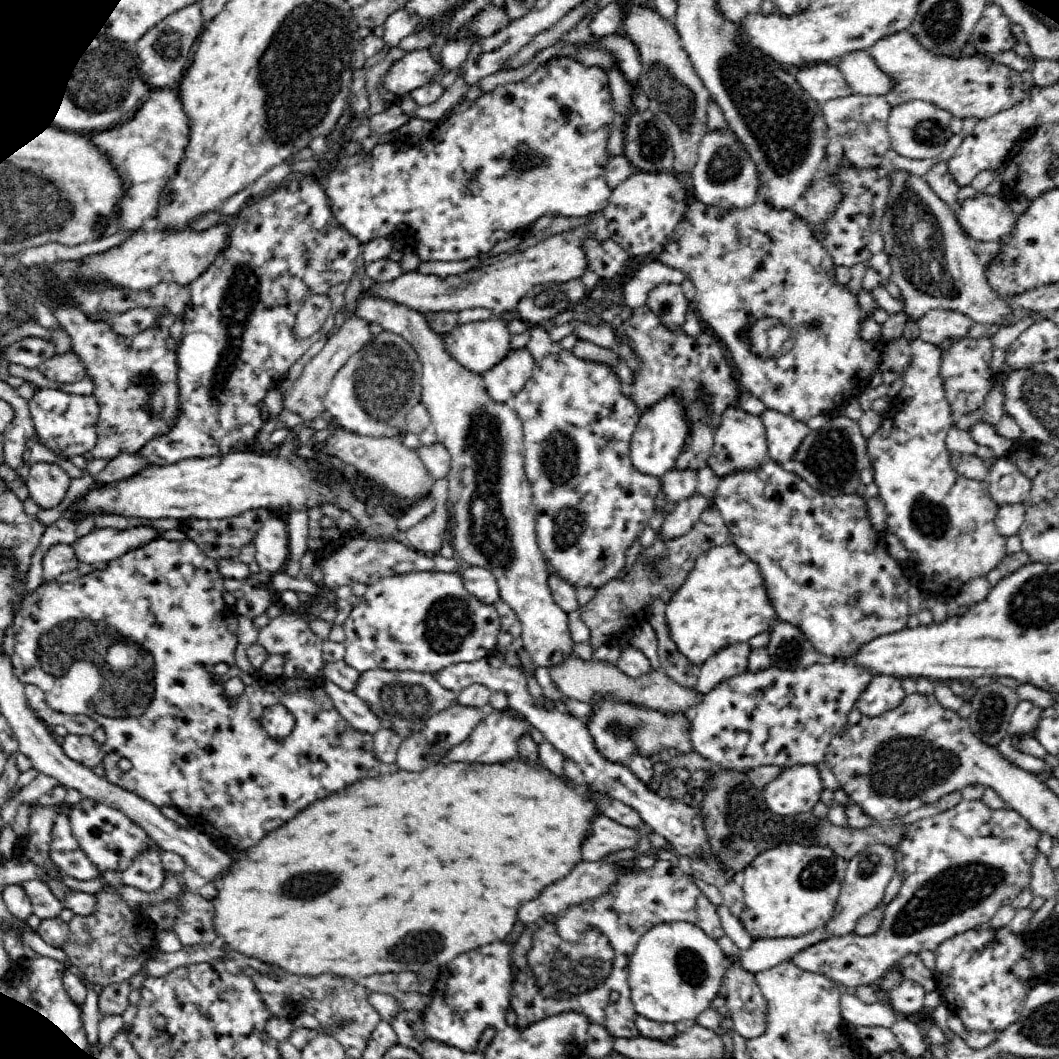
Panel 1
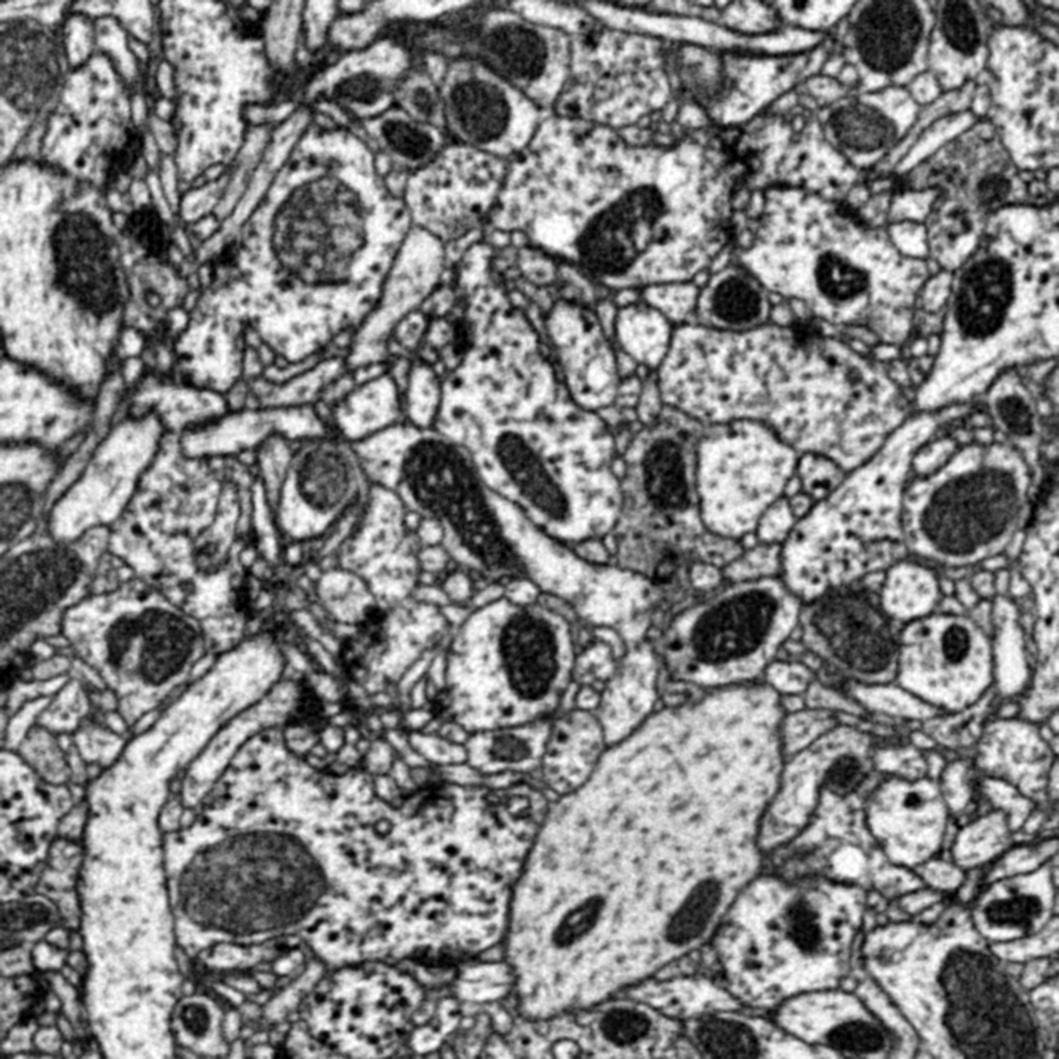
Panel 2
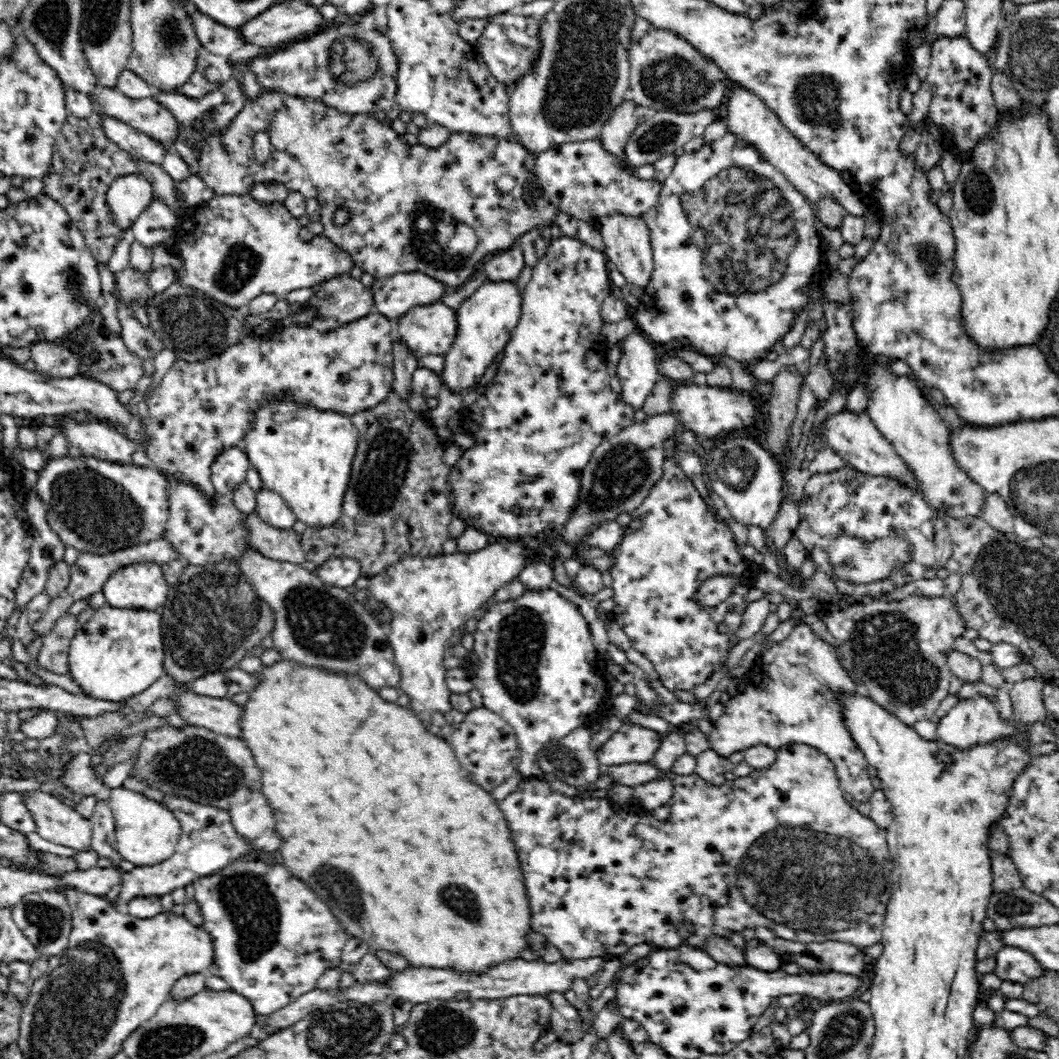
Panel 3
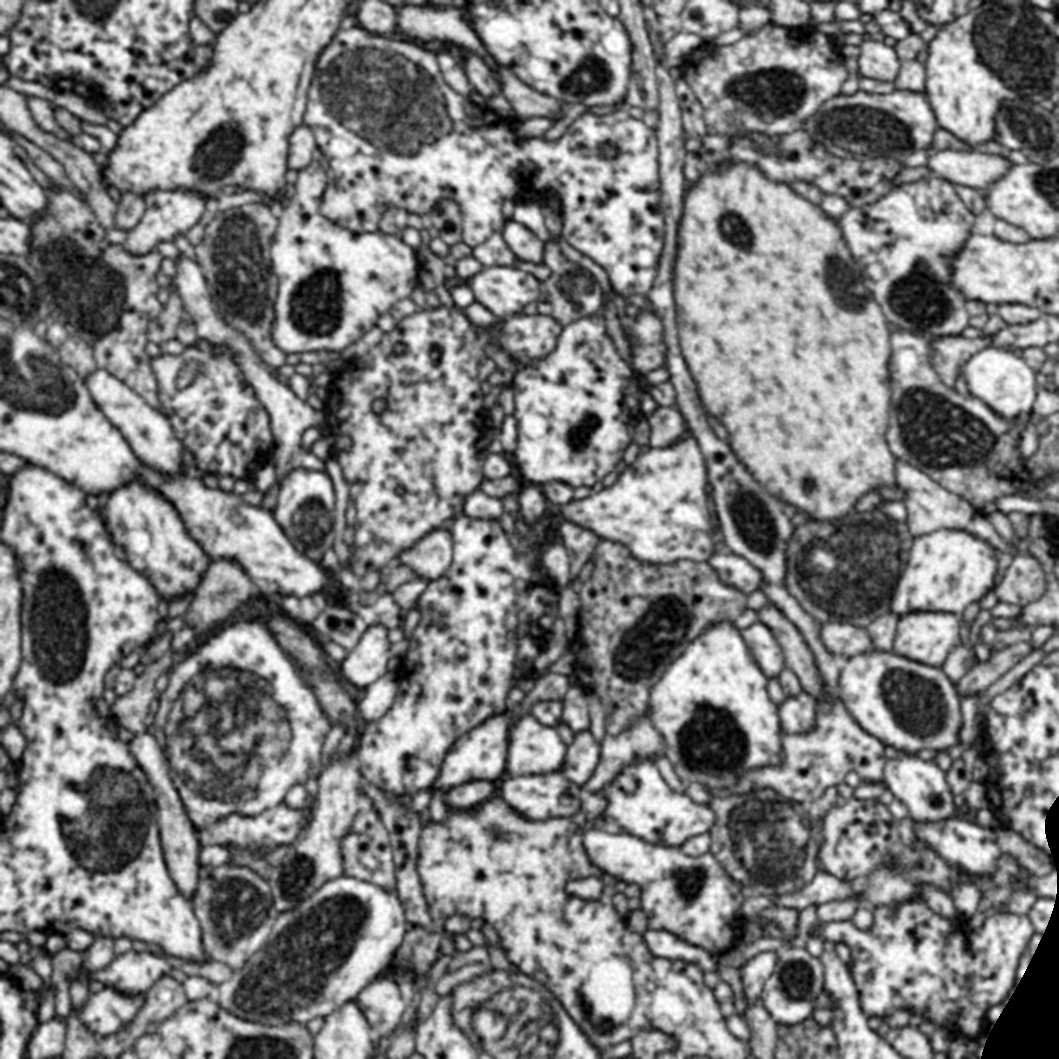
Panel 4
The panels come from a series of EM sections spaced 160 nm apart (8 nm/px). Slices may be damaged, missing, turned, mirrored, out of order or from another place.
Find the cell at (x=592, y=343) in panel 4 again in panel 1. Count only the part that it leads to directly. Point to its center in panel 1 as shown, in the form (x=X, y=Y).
(x=423, y=622)

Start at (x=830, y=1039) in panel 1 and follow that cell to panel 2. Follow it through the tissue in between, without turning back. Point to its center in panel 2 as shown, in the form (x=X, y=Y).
(x=1010, y=750)

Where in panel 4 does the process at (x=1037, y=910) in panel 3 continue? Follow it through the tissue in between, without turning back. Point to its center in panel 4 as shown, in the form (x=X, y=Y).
(x=217, y=10)

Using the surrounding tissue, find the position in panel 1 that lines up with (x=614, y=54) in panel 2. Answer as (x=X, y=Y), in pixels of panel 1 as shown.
(x=869, y=186)

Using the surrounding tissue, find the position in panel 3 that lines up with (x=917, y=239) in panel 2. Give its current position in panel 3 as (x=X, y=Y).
(x=141, y=239)

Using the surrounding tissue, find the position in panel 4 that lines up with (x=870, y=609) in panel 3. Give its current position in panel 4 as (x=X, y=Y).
(x=239, y=332)

